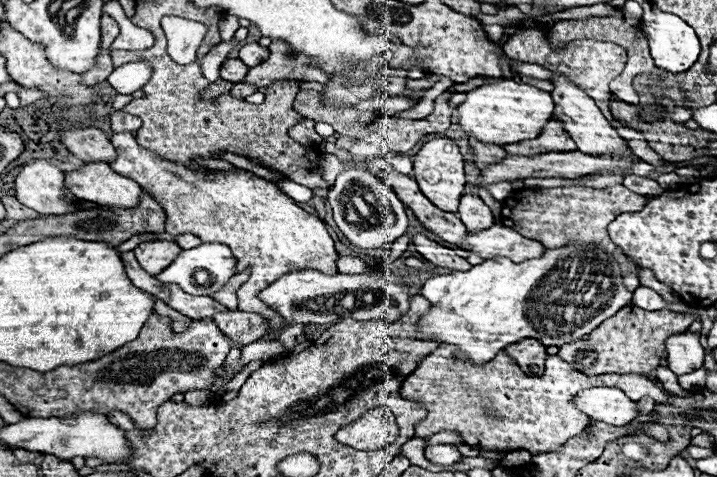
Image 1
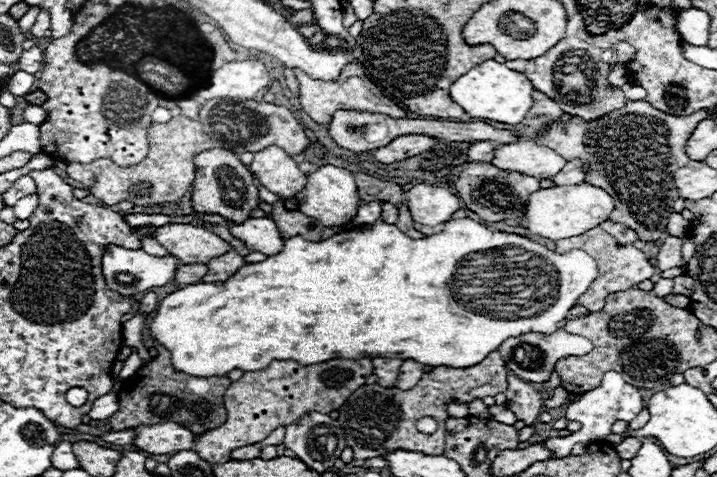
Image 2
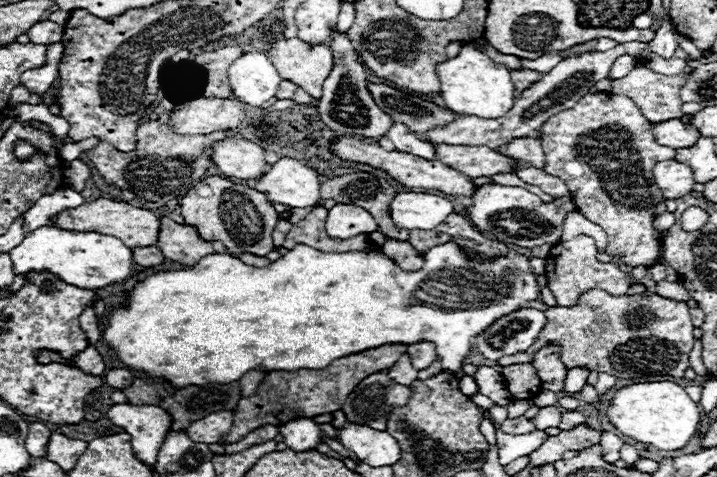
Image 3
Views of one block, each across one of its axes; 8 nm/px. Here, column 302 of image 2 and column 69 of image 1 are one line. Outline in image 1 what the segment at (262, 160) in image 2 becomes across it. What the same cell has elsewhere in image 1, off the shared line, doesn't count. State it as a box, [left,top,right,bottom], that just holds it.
[66,164,140,208]

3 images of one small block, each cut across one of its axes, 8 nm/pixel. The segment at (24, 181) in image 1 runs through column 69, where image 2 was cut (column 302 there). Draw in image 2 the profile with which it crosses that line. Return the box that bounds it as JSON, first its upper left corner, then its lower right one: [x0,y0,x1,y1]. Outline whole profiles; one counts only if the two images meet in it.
[296,164,360,226]

